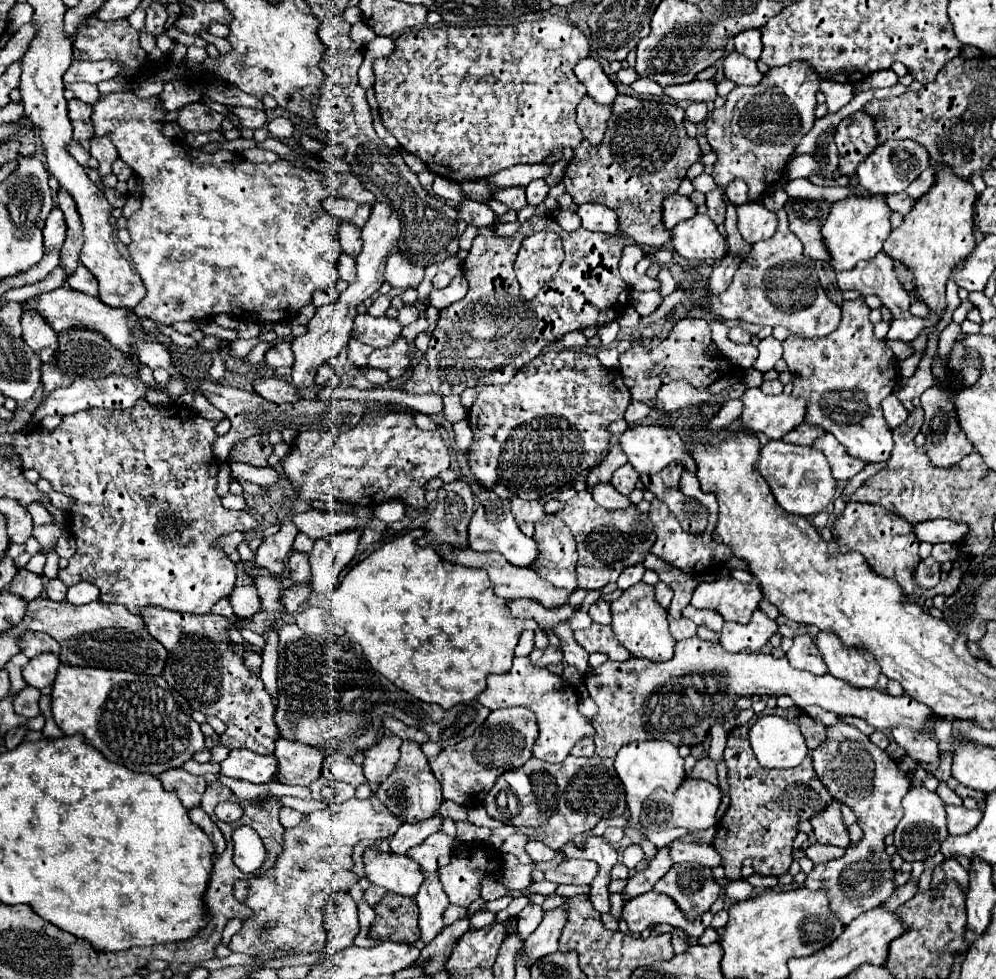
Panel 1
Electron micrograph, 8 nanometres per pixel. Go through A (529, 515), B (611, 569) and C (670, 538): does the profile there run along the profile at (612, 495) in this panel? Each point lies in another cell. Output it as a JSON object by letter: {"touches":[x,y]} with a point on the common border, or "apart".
{"A":"apart","B":{"touches":[603,506]},"C":"apart"}

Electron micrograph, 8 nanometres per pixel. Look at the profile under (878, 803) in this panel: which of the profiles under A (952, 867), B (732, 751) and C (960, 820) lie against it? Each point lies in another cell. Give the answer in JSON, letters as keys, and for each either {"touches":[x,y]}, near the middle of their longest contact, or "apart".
{"A":"apart","B":{"touches":[821,780]},"C":"apart"}

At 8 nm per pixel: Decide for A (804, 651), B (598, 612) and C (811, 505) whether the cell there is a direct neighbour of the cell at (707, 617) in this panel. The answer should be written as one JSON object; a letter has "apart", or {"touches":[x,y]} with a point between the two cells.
{"A":"apart","B":"apart","C":"apart"}

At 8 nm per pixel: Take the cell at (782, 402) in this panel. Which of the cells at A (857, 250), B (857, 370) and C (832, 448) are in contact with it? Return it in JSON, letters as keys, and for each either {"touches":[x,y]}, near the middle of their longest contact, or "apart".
{"A":"apart","B":{"touches":[804,402]},"C":"apart"}

